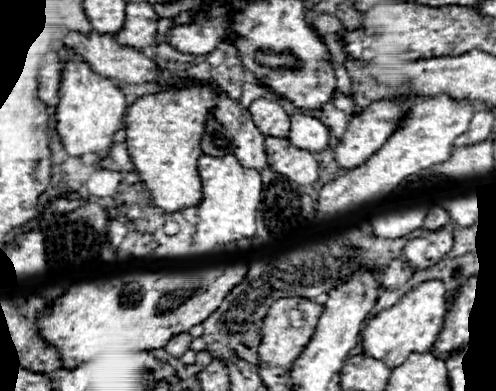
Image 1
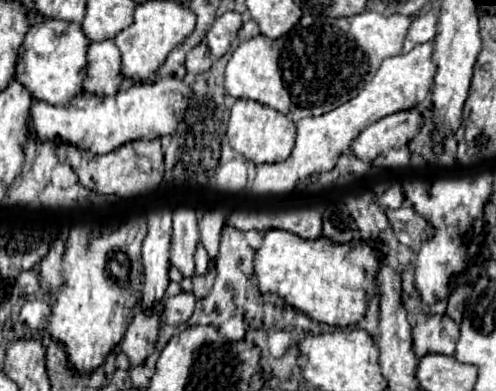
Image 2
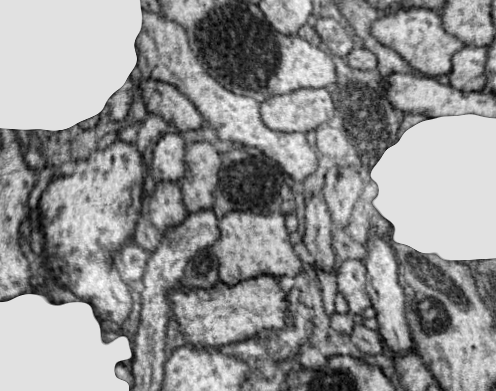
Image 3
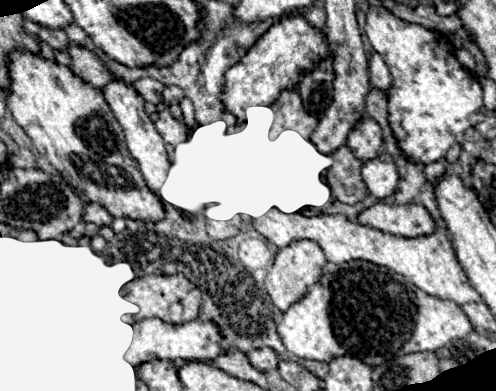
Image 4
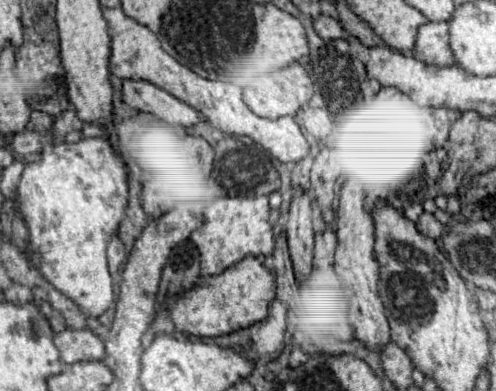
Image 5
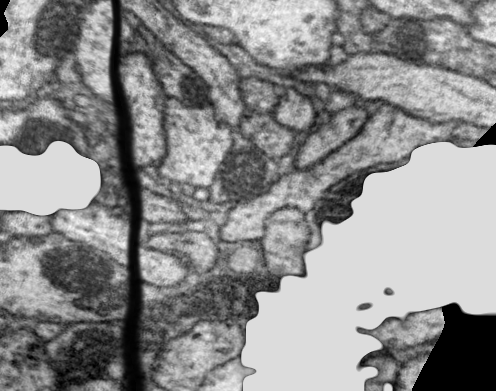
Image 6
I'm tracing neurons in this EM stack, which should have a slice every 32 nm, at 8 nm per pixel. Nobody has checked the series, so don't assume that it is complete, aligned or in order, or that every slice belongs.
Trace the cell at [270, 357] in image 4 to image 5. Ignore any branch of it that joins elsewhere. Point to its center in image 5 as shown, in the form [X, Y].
[329, 28]

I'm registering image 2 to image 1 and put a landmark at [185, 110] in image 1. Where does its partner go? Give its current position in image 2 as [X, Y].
[361, 261]

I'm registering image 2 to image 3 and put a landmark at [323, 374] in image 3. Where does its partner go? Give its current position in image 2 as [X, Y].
[221, 349]

